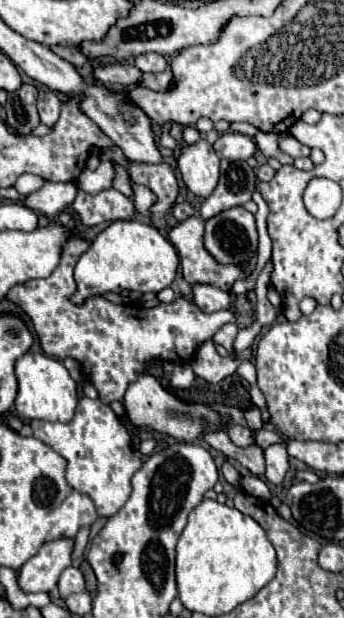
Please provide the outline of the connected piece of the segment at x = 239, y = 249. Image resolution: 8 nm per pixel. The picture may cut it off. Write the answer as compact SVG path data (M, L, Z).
M234 207L234 209L222 211L220 215L210 217L204 223L204 247L222 265L240 263L242 267L248 267L258 253L258 233L256 233L254 215L244 207Z

